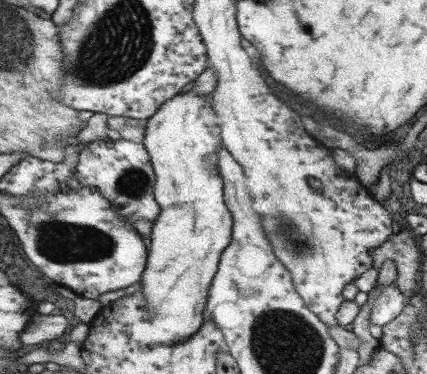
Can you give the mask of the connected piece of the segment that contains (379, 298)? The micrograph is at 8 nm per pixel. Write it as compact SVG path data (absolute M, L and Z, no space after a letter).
M390 283L388 287L382 287L372 302L371 324L383 327L392 322L403 312L406 301L406 296L394 283Z

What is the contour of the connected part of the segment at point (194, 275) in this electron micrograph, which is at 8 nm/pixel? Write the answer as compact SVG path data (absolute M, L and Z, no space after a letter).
M188 88L180 92L178 96L172 97L170 101L164 102L162 108L156 112L155 116L148 119L147 126L145 127L143 143L144 146L147 146L148 154L151 154L151 162L153 163L155 171L154 194L156 202L158 202L161 208L161 214L159 216L160 222L156 220L152 225L152 236L150 236L152 239L150 240L152 252L148 253L148 274L146 274L146 272L144 273L144 282L142 282L142 287L139 291L144 294L146 310L148 310L148 314L150 314L150 322L148 322L150 328L144 326L144 330L140 330L140 334L142 334L142 338L156 338L156 340L160 340L162 346L172 346L172 344L176 344L176 342L184 342L184 340L188 340L190 336L180 336L180 334L194 334L194 332L200 328L200 324L202 324L202 312L204 312L204 308L206 308L206 296L208 296L210 284L212 284L214 275L218 270L220 256L222 256L222 251L230 245L232 238L234 238L232 234L232 216L230 216L230 212L228 212L230 208L226 208L226 204L224 204L222 178L217 168L218 149L224 148L223 139L220 136L219 122L217 120L219 120L219 115L216 114L215 107L212 106L212 98L209 98L206 94L196 94L196 92Z

